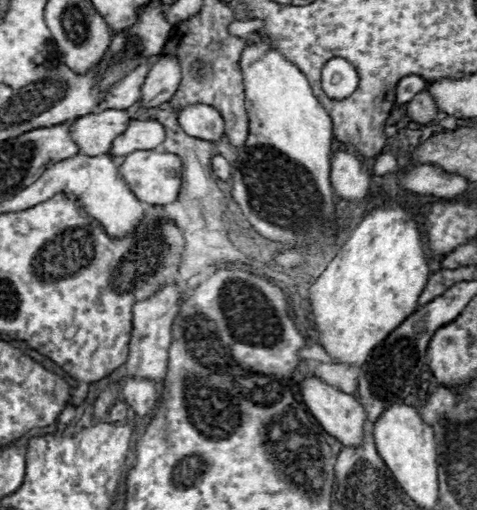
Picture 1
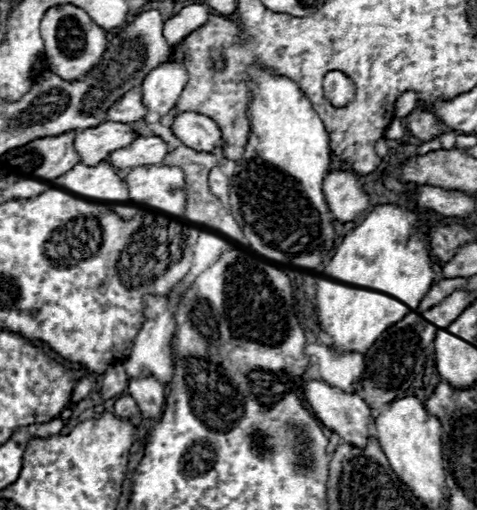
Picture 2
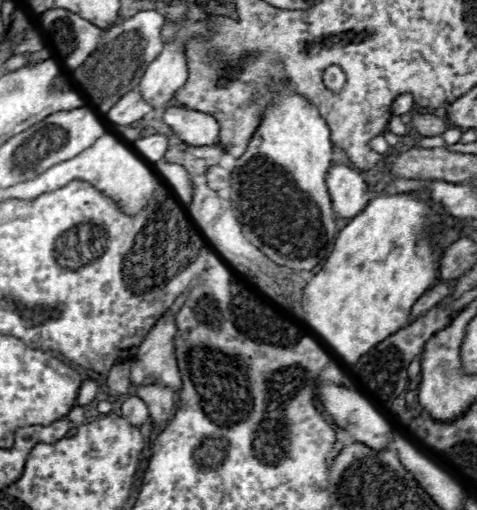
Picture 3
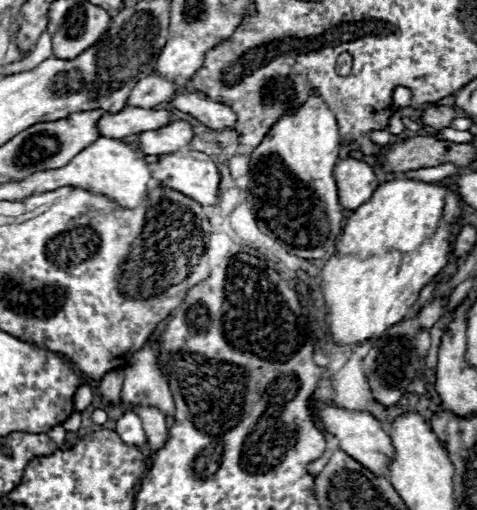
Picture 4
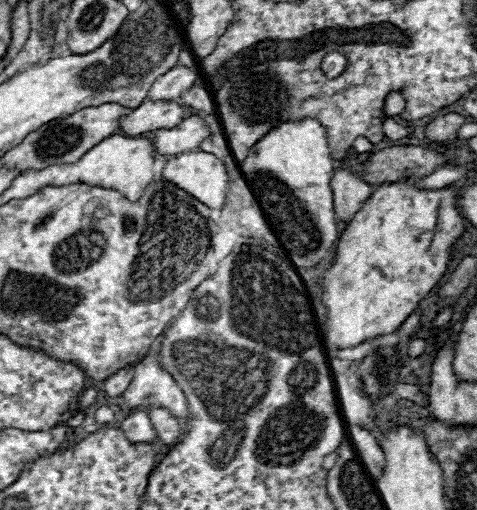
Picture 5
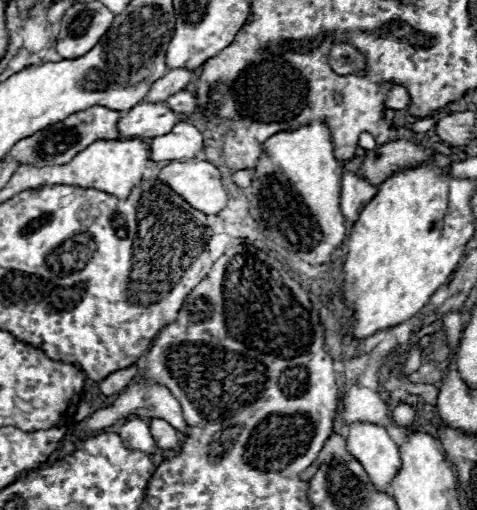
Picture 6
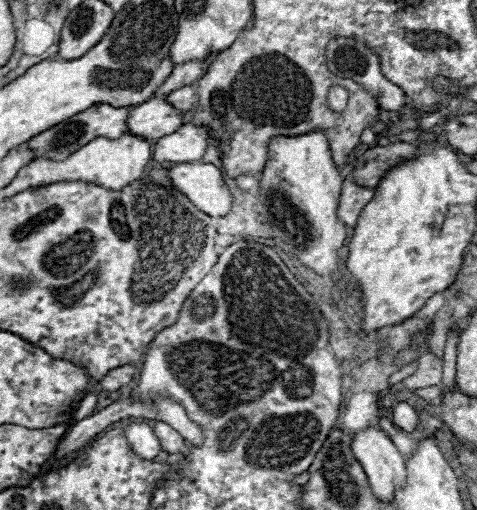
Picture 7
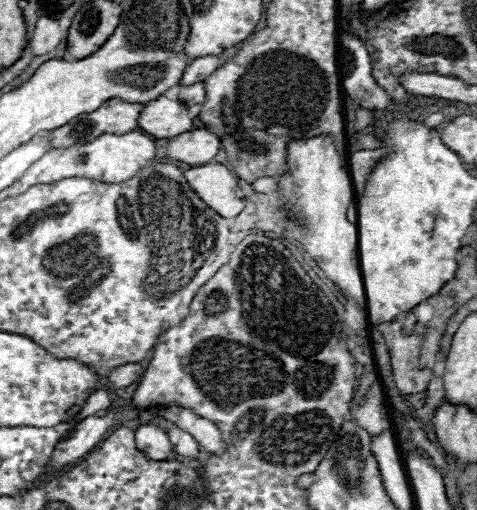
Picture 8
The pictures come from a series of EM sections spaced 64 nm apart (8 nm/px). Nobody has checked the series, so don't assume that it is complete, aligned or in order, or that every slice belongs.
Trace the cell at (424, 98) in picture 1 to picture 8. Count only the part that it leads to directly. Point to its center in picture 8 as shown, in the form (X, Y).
(466, 134)

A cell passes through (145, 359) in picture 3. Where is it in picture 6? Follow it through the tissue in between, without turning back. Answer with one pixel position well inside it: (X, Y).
(145, 399)

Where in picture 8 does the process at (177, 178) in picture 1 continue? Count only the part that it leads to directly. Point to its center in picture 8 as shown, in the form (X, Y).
(214, 182)

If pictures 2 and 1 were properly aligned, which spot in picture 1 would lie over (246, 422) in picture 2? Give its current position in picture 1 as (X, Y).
(247, 429)

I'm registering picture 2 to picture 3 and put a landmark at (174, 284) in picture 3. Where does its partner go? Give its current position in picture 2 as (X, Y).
(169, 282)

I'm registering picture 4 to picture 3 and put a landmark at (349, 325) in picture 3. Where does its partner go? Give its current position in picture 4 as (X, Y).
(361, 309)

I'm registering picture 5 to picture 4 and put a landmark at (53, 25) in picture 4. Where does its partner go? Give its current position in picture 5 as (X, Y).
(70, 21)

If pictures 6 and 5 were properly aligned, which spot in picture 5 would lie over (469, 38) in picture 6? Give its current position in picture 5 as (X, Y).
(464, 40)

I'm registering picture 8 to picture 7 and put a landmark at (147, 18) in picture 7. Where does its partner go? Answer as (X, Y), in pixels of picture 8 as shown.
(154, 17)

